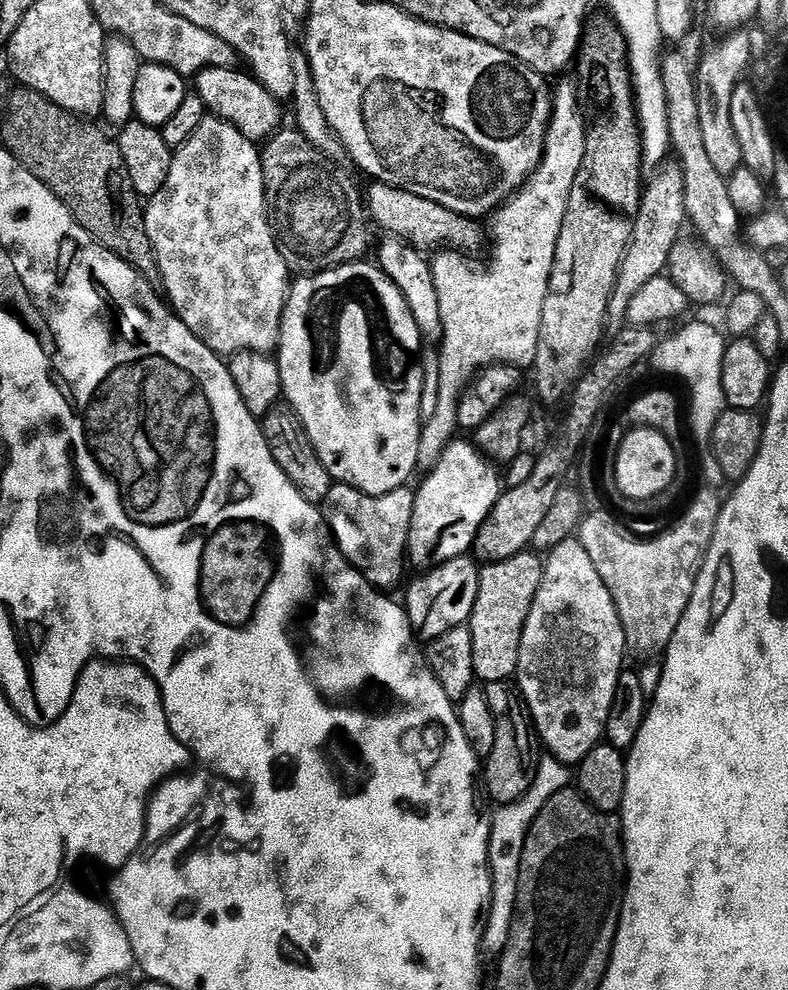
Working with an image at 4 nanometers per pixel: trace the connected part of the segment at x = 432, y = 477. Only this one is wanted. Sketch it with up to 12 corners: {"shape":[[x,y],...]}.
{"shape":[[453,439],[415,489],[408,564],[473,551],[502,483]]}

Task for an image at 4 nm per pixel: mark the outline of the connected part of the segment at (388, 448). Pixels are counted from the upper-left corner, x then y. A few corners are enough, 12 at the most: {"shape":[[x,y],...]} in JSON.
{"shape":[[372,262],[291,281],[283,399],[338,484],[418,468],[425,337]]}

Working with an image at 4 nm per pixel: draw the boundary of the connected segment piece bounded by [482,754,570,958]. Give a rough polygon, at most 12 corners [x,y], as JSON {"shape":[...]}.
{"shape":[[539,757],[530,790],[491,813],[492,905],[482,952],[506,950],[518,870],[538,810],[569,787],[570,768]]}

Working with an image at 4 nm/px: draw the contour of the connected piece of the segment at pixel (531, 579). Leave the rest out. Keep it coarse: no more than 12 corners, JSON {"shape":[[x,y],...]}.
{"shape":[[529,550],[484,564],[466,627],[481,685],[511,681],[542,586]]}

